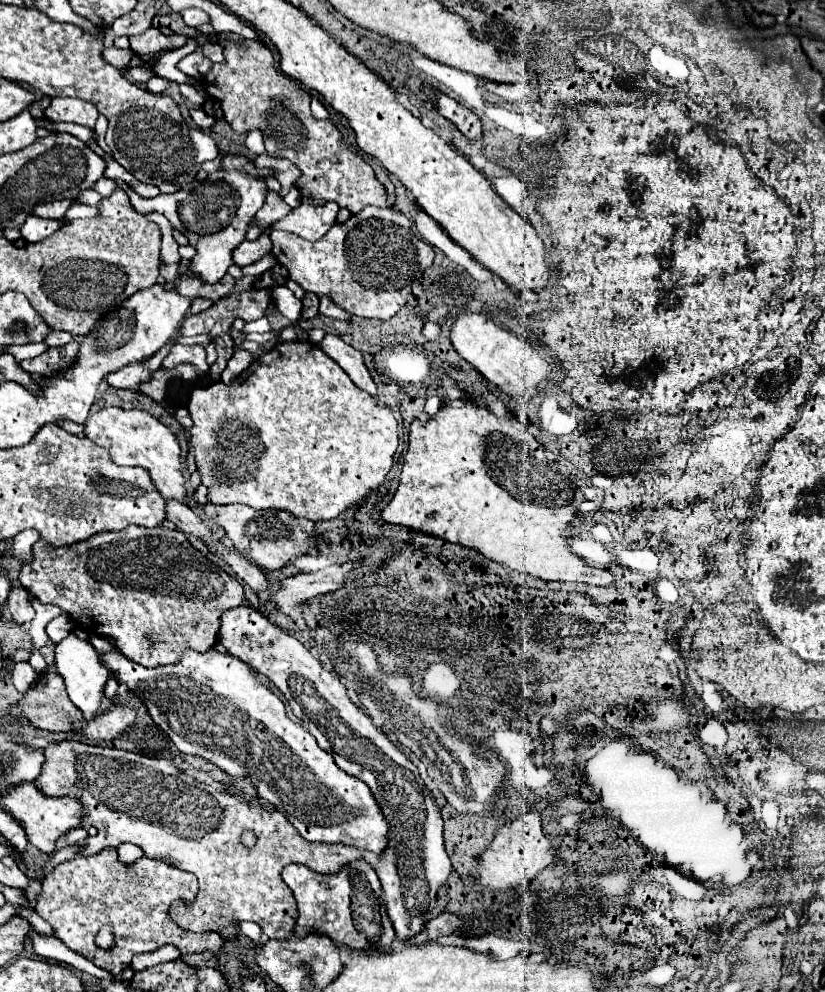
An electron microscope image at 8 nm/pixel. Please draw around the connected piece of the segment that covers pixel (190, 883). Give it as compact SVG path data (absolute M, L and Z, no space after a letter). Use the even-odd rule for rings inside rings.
M105 848L99 854L61 863L49 876L45 876L35 912L55 928L55 936L67 948L85 956L109 974L119 976L123 968L131 964L133 954L151 952L163 944L177 946L181 956L193 952L201 954L207 950L215 952L223 946L223 938L215 932L195 934L189 930L179 930L179 926L171 922L171 904L175 900L185 900L185 904L191 904L195 894L197 878L193 874L145 856L133 864L121 864L117 850ZM105 924L113 926L115 930L113 950L101 950L95 946L95 934Z

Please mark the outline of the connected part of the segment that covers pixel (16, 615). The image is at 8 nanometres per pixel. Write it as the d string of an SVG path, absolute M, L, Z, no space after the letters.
M25 588L11 590L11 598L7 602L7 608L9 608L9 614L15 624L27 626L35 618L35 610L27 598L29 598L29 592Z

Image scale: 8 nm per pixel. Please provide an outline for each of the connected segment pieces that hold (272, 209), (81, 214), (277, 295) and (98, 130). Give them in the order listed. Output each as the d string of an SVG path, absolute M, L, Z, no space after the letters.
M269 192L267 194L267 200L265 204L261 206L261 210L255 214L255 224L261 226L261 230L269 228L273 222L277 222L279 218L287 216L291 212L291 208L283 202L283 198L275 192Z
M73 204L67 210L67 214L65 214L67 220L75 220L75 218L95 218L95 216L99 216L99 210L95 206L85 206L85 204Z
M279 286L279 288L273 290L273 302L275 302L277 310L285 318L289 318L293 324L299 320L299 316L301 316L301 300L297 300L287 286Z
M99 116L97 124L95 124L95 134L97 136L98 146L104 150L105 153L112 156L112 151L105 143L105 133L107 131L107 118L105 116Z

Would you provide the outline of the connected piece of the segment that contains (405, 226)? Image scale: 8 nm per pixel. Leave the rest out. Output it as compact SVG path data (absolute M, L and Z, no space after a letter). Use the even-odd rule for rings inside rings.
M365 206L357 218L351 216L343 226L335 224L315 242L283 230L273 230L271 242L271 254L287 268L289 278L305 292L329 296L347 314L371 320L387 320L405 306L411 296L411 284L423 278L425 268L431 266L435 258L433 248L419 238L413 222L403 212L377 206ZM369 264L371 276L365 276L369 274Z

